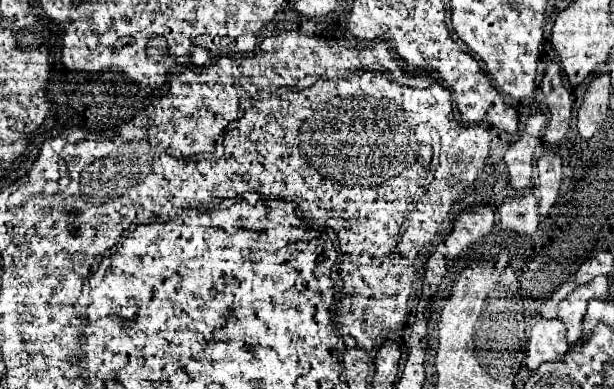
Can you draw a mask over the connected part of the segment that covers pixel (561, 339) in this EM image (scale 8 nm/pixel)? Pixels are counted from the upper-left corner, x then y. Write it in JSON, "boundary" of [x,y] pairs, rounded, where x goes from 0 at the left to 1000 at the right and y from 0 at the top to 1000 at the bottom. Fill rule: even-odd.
{"boundary":[[[879,805],[866,820],[866,846],[860,846],[860,913],[853,913],[853,943],[860,954],[873,954],[883,933],[902,923],[915,923],[925,902],[922,841],[912,820],[886,820]]]}

